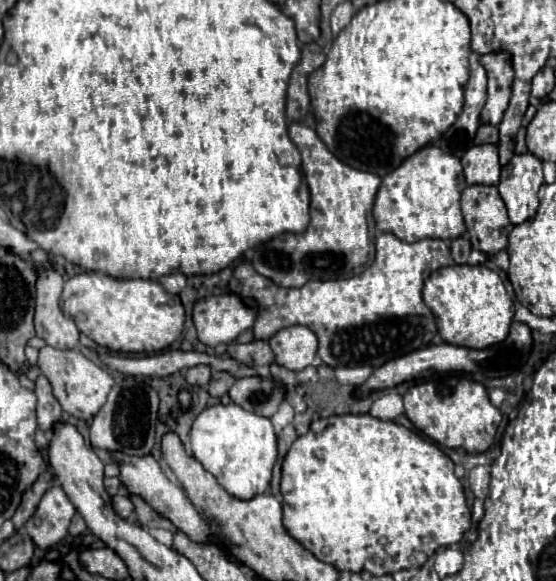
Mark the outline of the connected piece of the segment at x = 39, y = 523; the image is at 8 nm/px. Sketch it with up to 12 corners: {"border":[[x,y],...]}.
{"border":[[53,486],[25,524],[37,548],[53,548],[75,506]]}

